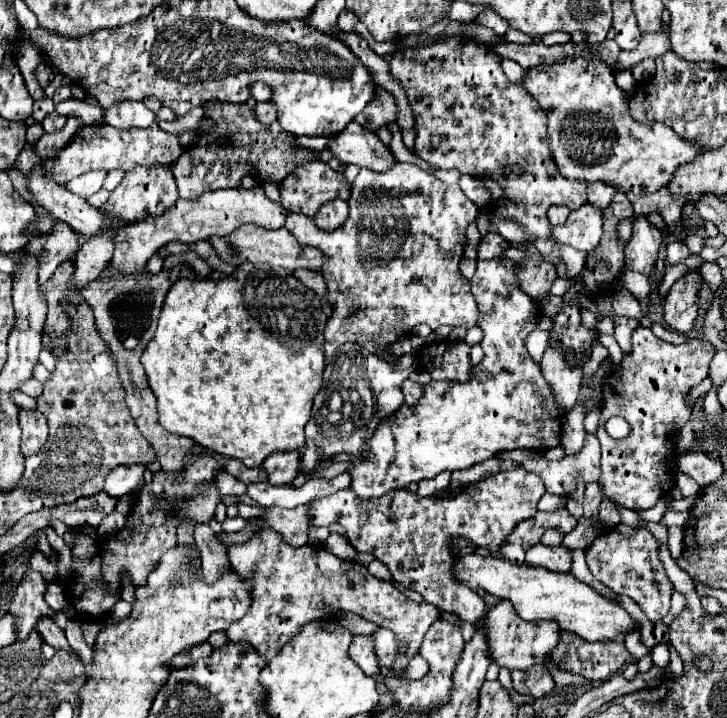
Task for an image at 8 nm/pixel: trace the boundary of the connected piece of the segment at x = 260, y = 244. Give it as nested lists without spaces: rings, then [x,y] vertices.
[[[246,224],[238,230],[234,230],[228,236],[210,236],[208,242],[214,246],[216,254],[232,264],[232,266],[240,266],[242,262],[266,262],[270,266],[282,266],[286,270],[296,270],[296,268],[310,268],[310,270],[318,270],[318,266],[322,266],[322,252],[314,250],[314,248],[306,248],[306,246],[298,246],[296,238],[286,230],[286,228],[278,228],[278,230],[266,230],[262,226],[254,226],[254,224]]]

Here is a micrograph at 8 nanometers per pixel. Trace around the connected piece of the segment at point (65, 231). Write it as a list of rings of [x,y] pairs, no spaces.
[[[58,222],[58,226],[54,228],[54,234],[50,238],[38,236],[28,242],[28,246],[22,250],[22,254],[26,250],[38,254],[38,260],[40,260],[38,274],[40,274],[42,284],[54,274],[54,270],[60,262],[70,260],[76,254],[78,238],[80,238],[80,232],[66,226],[66,222]]]

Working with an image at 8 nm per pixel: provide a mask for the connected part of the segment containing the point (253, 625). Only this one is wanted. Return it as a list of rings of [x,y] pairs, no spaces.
[[[260,530],[244,544],[232,544],[228,558],[234,572],[252,582],[252,604],[246,616],[226,630],[228,642],[246,642],[270,662],[308,622],[332,620],[340,612],[352,612],[366,620],[376,622],[382,628],[392,630],[398,636],[400,654],[392,672],[400,674],[402,668],[418,654],[424,634],[440,618],[436,606],[428,602],[412,602],[390,582],[374,578],[366,566],[358,562],[340,560],[328,550],[312,544],[294,548],[282,540],[274,530]]]

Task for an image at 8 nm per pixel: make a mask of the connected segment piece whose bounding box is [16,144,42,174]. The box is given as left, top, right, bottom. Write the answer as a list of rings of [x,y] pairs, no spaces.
[[[26,144],[24,150],[22,150],[22,154],[16,160],[16,166],[26,174],[26,170],[30,170],[30,166],[34,166],[34,162],[42,162],[42,160],[34,154],[34,146]]]

